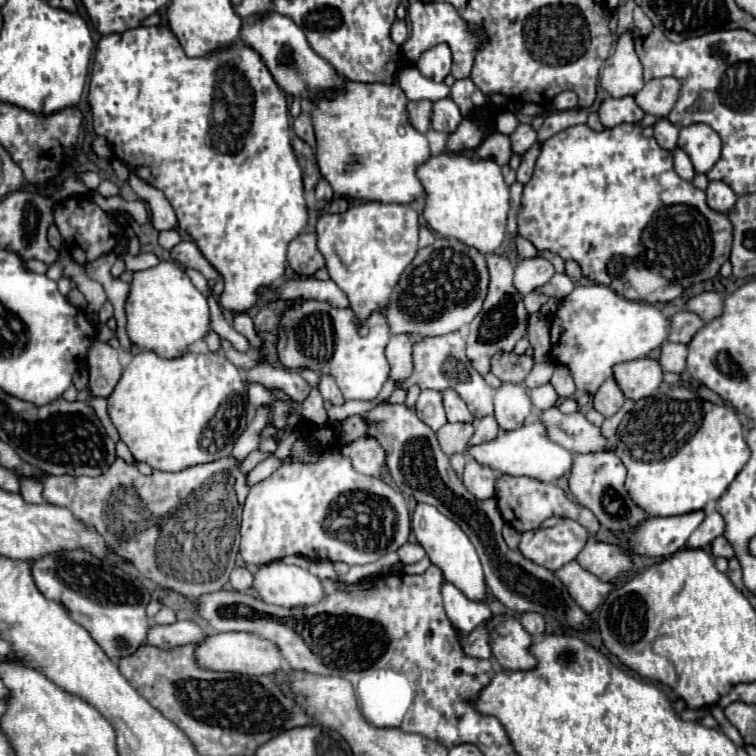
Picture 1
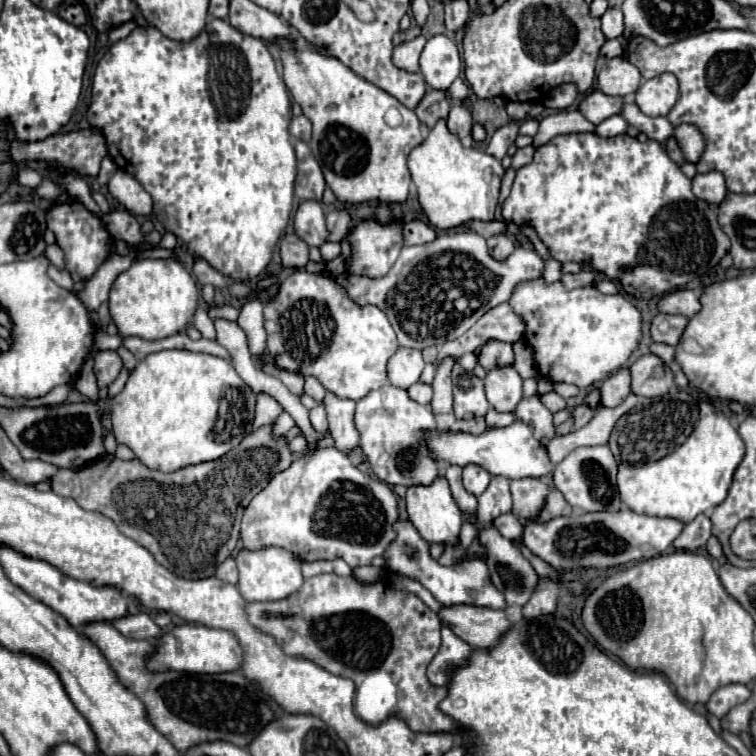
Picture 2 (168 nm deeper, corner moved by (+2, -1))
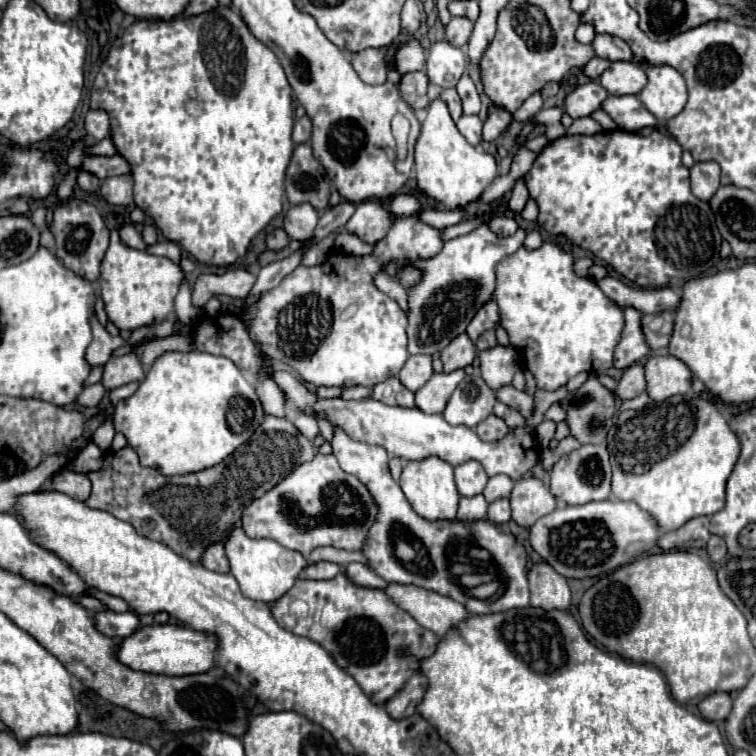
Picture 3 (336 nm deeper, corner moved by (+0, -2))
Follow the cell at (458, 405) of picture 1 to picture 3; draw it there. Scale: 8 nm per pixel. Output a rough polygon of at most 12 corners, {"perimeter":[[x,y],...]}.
{"perimeter":[[467,334],[453,338],[443,350],[443,372],[469,366],[475,344]]}

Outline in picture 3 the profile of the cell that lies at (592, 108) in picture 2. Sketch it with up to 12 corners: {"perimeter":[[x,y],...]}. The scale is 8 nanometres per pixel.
{"perimeter":[[597,82],[579,84],[563,110],[575,120],[589,116],[607,98]]}

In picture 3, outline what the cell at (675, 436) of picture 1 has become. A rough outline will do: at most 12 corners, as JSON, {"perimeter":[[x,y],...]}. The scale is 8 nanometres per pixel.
{"perimeter":[[697,396],[623,410],[617,500],[671,532],[725,506],[739,440]]}

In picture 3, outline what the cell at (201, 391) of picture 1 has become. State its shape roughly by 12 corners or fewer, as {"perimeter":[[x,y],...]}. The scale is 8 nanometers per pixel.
{"perimeter":[[165,352],[117,404],[143,466],[223,462],[263,418],[229,358]]}

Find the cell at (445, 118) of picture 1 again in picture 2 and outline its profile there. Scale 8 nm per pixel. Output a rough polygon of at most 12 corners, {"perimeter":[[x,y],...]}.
{"perimeter":[[453,105],[447,127],[459,139],[471,133],[471,111]]}

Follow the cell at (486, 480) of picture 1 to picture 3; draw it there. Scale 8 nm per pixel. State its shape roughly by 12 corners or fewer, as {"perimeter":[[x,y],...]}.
{"perimeter":[[477,460],[455,466],[459,496],[481,494],[489,476]]}

